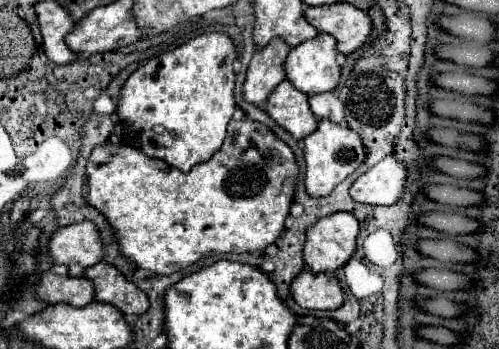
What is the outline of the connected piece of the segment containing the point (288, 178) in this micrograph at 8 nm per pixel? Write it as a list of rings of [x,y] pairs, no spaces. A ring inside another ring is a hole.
[[[242,118],[228,124],[228,136],[214,158],[194,166],[190,172],[180,172],[164,160],[148,158],[134,146],[112,146],[110,142],[96,146],[86,166],[84,198],[114,226],[120,252],[128,260],[138,264],[138,268],[146,268],[156,274],[174,274],[196,264],[208,252],[254,254],[264,252],[266,246],[274,244],[284,230],[286,216],[290,214],[298,174],[300,168],[290,146],[272,134],[272,130],[260,126],[260,122]]]

